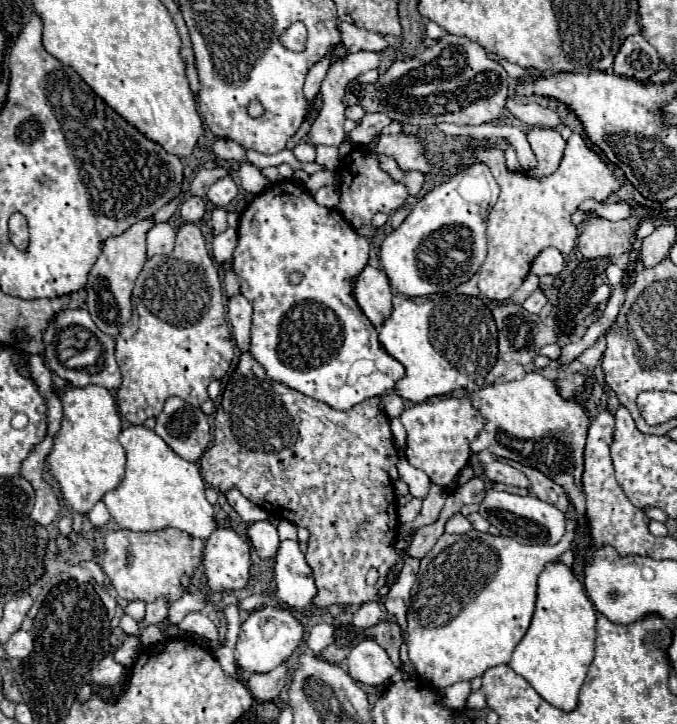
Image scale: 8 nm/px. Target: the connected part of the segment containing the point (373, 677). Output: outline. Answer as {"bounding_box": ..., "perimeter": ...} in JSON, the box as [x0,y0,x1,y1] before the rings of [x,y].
{"bounding_box":[347,640,397,684],"perimeter":[[[361,640],[347,656],[349,674],[361,684],[383,684],[397,674],[395,664],[375,640]]]}

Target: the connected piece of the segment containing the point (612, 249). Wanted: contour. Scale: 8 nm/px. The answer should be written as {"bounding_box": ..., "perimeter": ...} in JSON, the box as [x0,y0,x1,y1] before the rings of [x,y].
{"bounding_box":[577,216,631,258],"perimeter":[[[589,216],[577,238],[579,252],[585,258],[619,258],[631,250],[631,222],[611,222],[601,216]]]}

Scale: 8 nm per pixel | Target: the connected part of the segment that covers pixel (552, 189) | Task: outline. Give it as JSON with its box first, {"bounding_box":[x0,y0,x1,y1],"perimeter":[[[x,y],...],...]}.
{"bounding_box":[477,132,621,302],"perimeter":[[[577,132],[567,140],[559,170],[541,180],[535,180],[523,172],[507,170],[503,150],[499,146],[491,150],[477,150],[477,160],[485,162],[491,168],[497,184],[501,186],[501,196],[487,216],[489,254],[479,268],[479,290],[487,298],[497,302],[509,300],[509,296],[521,286],[521,282],[529,274],[531,262],[543,248],[555,246],[563,254],[569,254],[573,250],[577,228],[571,224],[571,216],[579,202],[587,198],[605,202],[611,192],[617,192],[621,188],[609,164],[597,152],[593,152],[587,146],[585,138]]]}

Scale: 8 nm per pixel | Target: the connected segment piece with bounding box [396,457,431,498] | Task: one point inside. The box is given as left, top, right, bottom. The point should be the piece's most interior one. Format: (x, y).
(418, 482)

